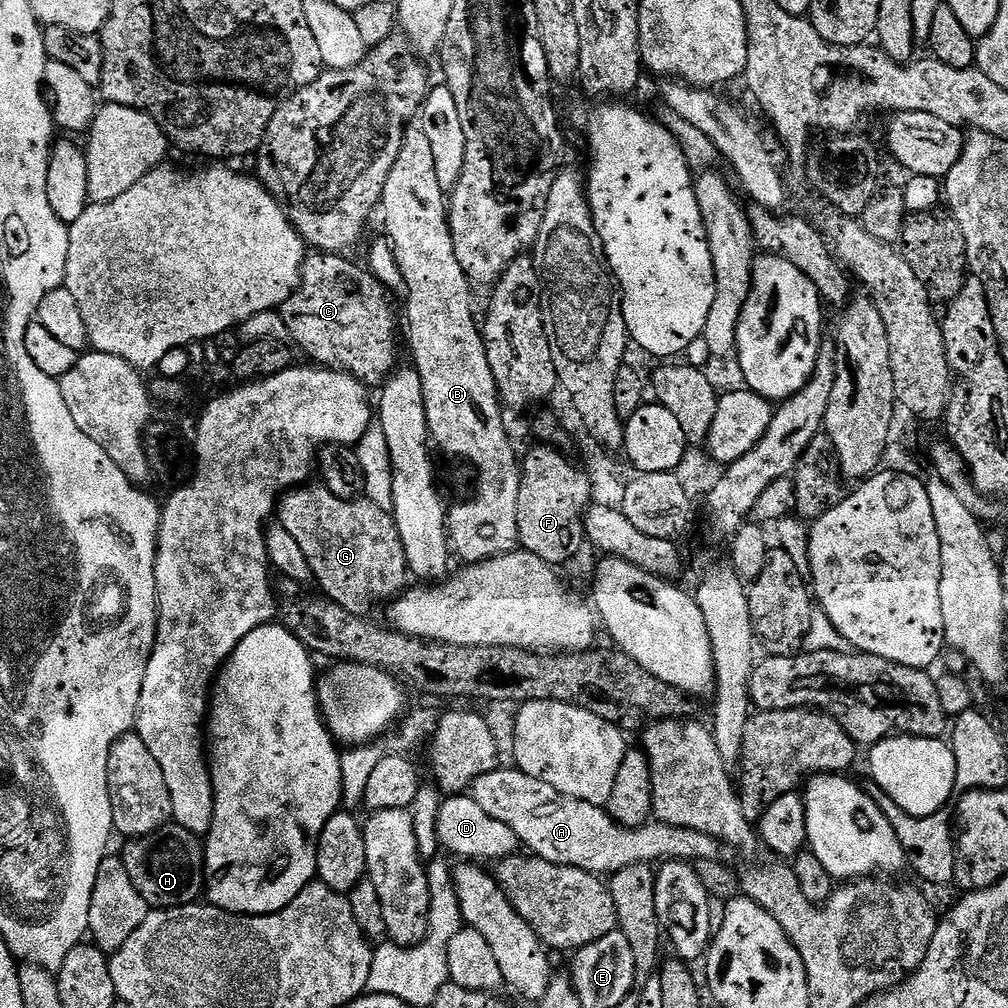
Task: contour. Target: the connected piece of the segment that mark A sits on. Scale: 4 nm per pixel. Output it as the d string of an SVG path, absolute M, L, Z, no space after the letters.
M497 768L490 774L483 775L475 780L471 790L471 796L482 807L488 816L506 824L516 834L521 845L528 849L533 855L542 858L546 862L554 862L570 868L582 869L599 876L615 874L630 865L658 864L682 860L685 862L697 862L704 859L719 859L724 851L720 841L712 836L702 834L700 831L686 830L680 827L670 826L657 820L649 821L640 828L626 828L614 822L607 811L601 806L582 802L578 799L570 799L554 786L531 778L530 775L520 769Z

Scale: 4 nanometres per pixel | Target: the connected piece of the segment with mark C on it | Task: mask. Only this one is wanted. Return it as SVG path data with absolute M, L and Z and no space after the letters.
M311 253L308 257L305 257L303 270L300 277L300 286L297 288L296 292L282 304L278 310L279 316L283 323L283 329L285 333L290 334L291 338L294 340L293 345L299 350L299 348L306 354L308 354L313 360L311 360L315 365L323 368L329 368L332 371L344 372L348 376L354 377L359 380L361 384L368 388L378 388L381 387L388 376L394 372L397 367L398 362L396 362L396 352L398 350L396 346L396 316L392 310L392 306L388 300L388 290L387 287L382 285L379 279L375 278L369 269L365 267L361 268L346 260L348 259L345 255L339 253Z

